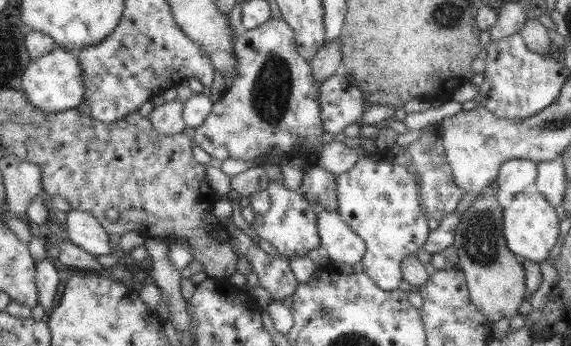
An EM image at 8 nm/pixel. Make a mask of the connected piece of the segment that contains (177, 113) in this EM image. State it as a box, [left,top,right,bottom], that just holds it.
[149,98,188,136]

